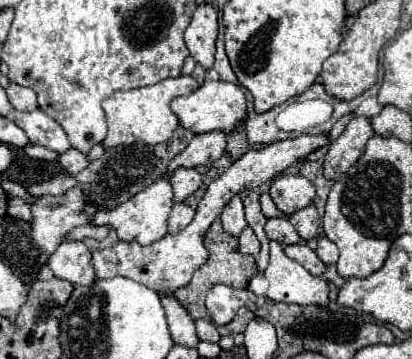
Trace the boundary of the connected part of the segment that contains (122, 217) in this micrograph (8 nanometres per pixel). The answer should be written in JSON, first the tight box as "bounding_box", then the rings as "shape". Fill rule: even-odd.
{"bounding_box":[90,179,172,245],"shape":[[[158,179],[152,185],[148,185],[146,189],[142,189],[138,195],[134,195],[132,199],[128,199],[126,203],[118,205],[112,211],[104,211],[98,209],[92,217],[90,223],[92,225],[114,225],[118,239],[120,241],[136,241],[140,245],[150,245],[158,239],[162,239],[168,231],[168,215],[172,209],[172,187],[166,179]],[[104,213],[106,213],[106,221],[104,221]]]}

